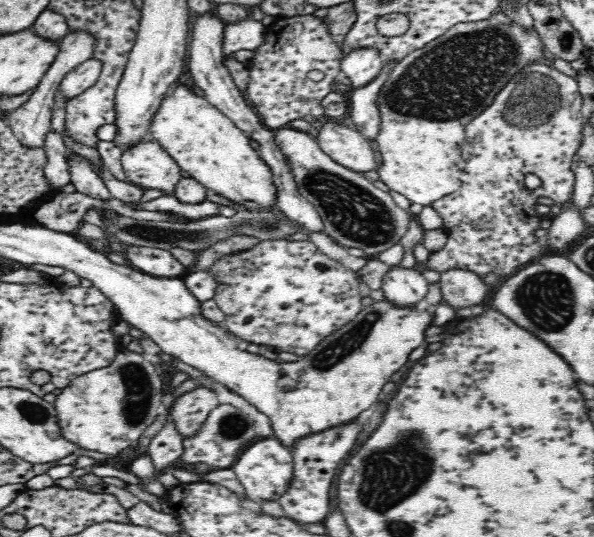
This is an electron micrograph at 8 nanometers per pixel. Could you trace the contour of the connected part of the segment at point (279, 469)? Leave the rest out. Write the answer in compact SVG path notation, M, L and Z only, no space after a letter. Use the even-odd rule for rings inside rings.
M259 439L253 445L249 445L242 455L233 463L233 472L237 480L243 485L245 496L253 503L265 503L265 501L278 501L281 495L287 492L294 479L295 462L291 450L287 450L277 439Z

